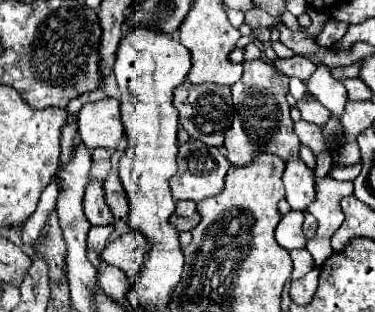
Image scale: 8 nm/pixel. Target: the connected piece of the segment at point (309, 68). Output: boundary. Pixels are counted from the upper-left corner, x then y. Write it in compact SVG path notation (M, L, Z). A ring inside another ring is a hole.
M291 57L291 59L277 59L275 61L275 69L287 77L297 77L303 83L309 81L309 77L315 73L317 65L311 63L305 57Z

